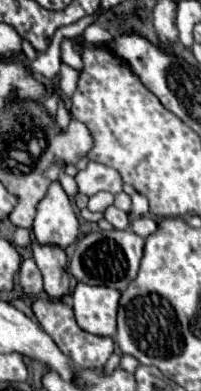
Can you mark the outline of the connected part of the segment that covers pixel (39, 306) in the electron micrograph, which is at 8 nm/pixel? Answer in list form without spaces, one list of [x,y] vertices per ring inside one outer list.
[[[47,295],[43,297],[35,297],[33,299],[33,313],[39,321],[39,325],[43,327],[43,331],[55,341],[55,345],[79,367],[85,367],[85,369],[99,369],[107,363],[107,359],[111,357],[113,353],[113,339],[111,337],[99,337],[99,335],[93,335],[93,333],[87,333],[83,331],[77,321],[75,321],[75,315],[73,315],[73,309],[67,301],[55,301],[55,299],[49,299]]]

